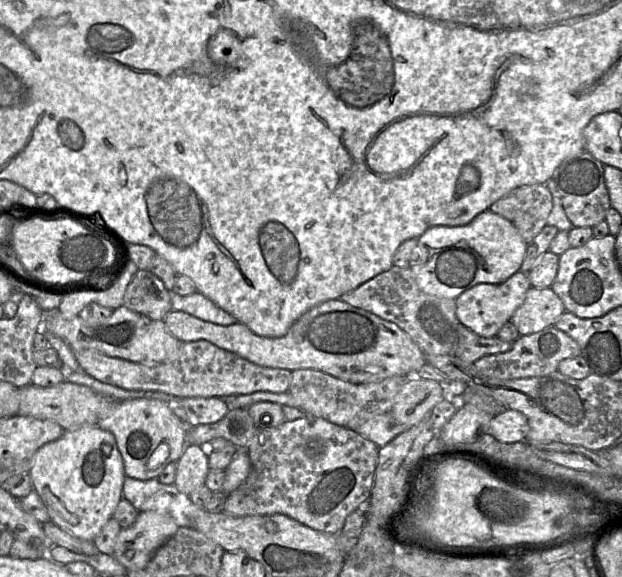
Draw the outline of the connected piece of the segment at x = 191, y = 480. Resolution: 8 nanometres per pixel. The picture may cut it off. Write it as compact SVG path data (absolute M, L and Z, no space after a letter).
M209 443L200 446L187 444L178 459L176 476L173 485L179 492L189 495L205 483L209 472L208 455Z

